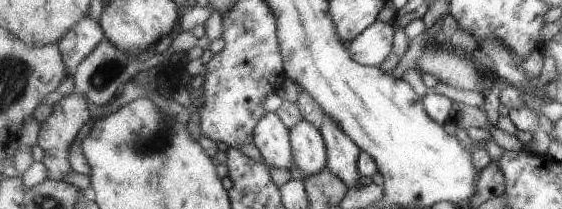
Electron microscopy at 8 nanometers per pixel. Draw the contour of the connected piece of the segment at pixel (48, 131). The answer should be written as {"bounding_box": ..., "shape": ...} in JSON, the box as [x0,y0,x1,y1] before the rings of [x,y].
{"bounding_box":[38,93,90,180],"shape":[[[72,93],[68,97],[59,101],[54,105],[54,110],[50,117],[44,122],[40,123],[40,131],[38,137],[38,145],[43,150],[43,159],[47,169],[47,178],[50,180],[62,180],[66,179],[66,176],[73,170],[69,158],[69,147],[73,141],[76,141],[79,131],[82,131],[82,127],[90,121],[90,111],[88,111],[87,99],[82,96],[77,96]]]}

